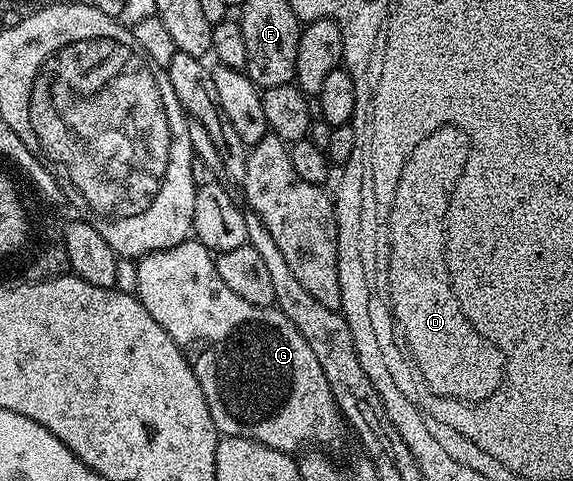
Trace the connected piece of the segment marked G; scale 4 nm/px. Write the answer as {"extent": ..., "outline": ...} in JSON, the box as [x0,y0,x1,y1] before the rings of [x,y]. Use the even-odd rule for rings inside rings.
{"extent":[135,239,347,455],"outline":[[[196,239],[184,241],[175,247],[167,247],[163,251],[148,253],[147,256],[137,261],[137,270],[139,271],[139,287],[135,296],[143,303],[143,307],[147,307],[151,319],[155,319],[155,323],[159,323],[159,327],[163,327],[163,331],[167,331],[167,335],[171,335],[171,339],[180,347],[182,353],[192,359],[193,370],[199,379],[199,387],[203,387],[203,395],[207,399],[207,407],[211,411],[211,419],[215,423],[218,434],[226,437],[241,437],[244,441],[254,441],[256,445],[266,445],[268,449],[274,449],[283,455],[290,455],[289,453],[293,452],[296,454],[306,447],[316,447],[321,451],[333,451],[329,449],[337,449],[344,443],[347,422],[341,415],[340,407],[335,403],[335,395],[331,395],[331,387],[327,384],[327,375],[323,375],[323,367],[319,367],[319,359],[315,359],[315,351],[311,351],[311,346],[308,345],[307,339],[303,339],[299,327],[295,327],[292,317],[283,315],[283,311],[279,311],[273,305],[256,306],[235,295],[231,288],[223,283],[223,278],[216,269],[214,254],[210,253],[209,249],[203,247],[203,243],[199,243]]]}

